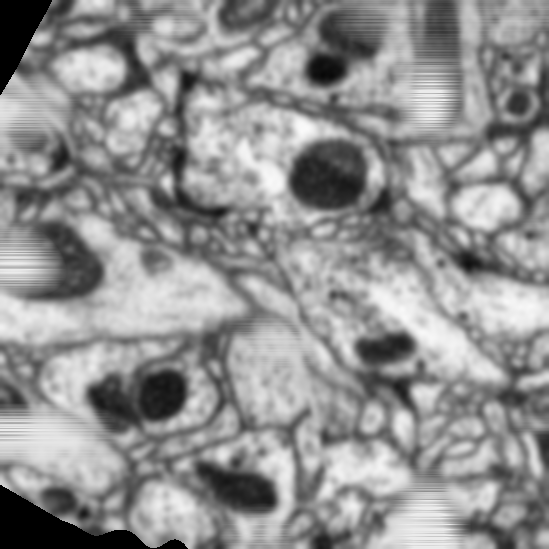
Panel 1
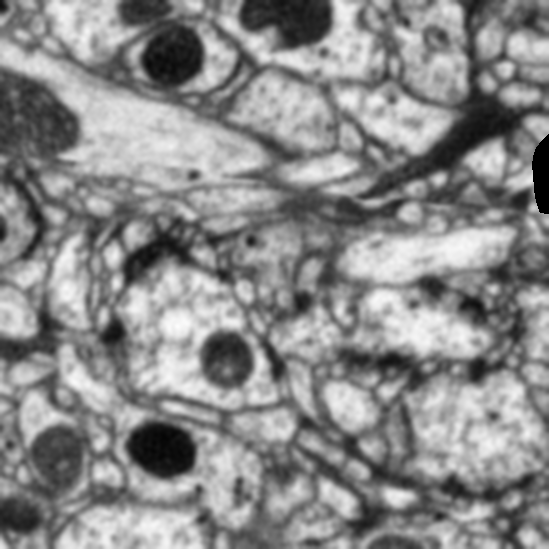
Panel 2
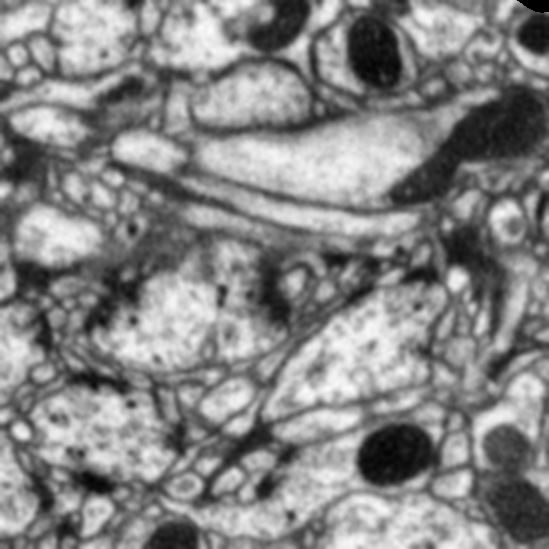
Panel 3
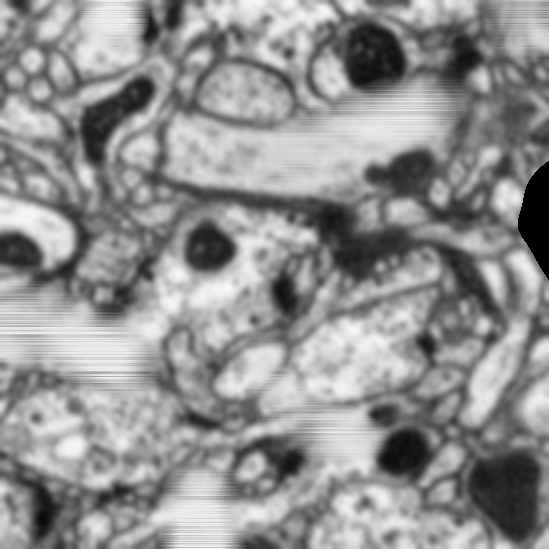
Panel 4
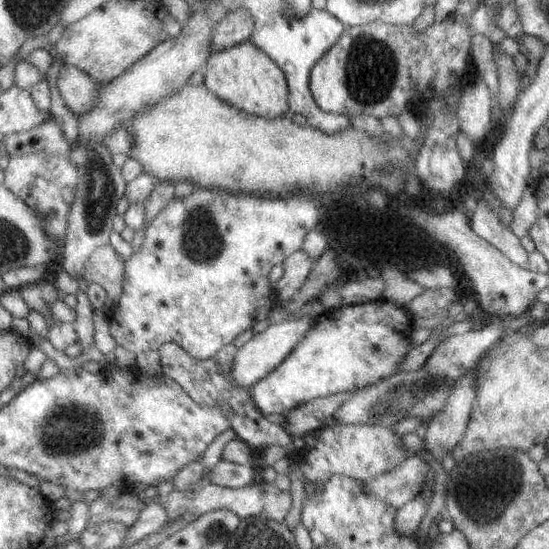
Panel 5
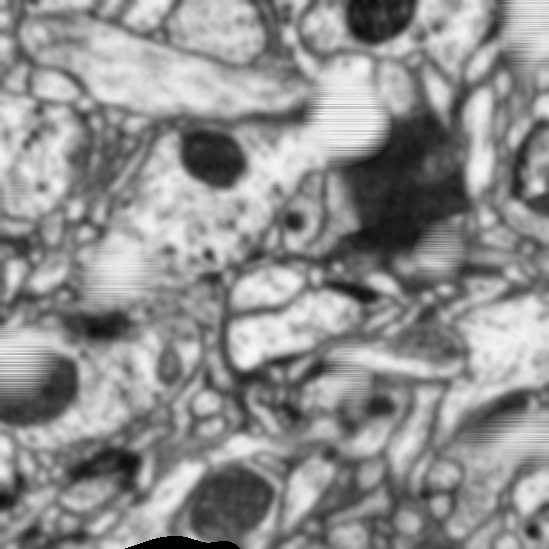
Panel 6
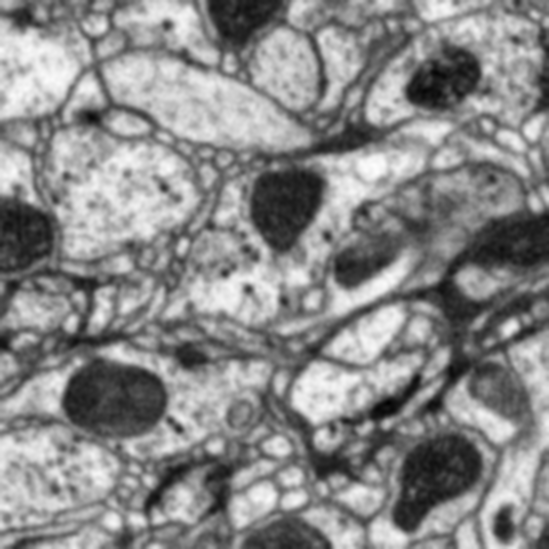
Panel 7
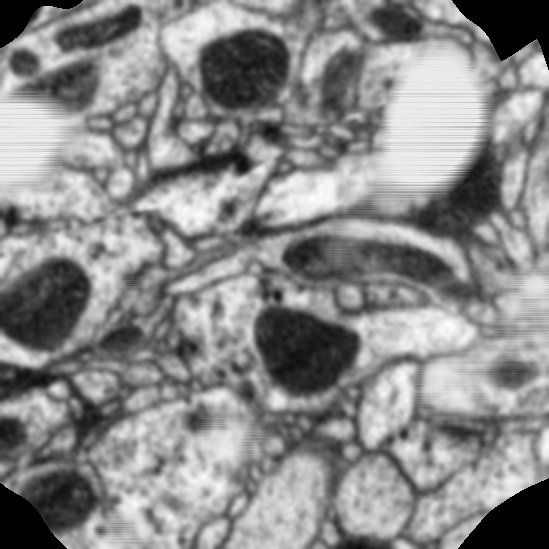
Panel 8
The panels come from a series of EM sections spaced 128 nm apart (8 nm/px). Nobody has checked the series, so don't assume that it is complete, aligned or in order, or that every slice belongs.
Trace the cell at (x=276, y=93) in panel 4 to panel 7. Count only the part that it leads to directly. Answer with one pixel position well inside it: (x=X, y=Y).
(x=281, y=65)

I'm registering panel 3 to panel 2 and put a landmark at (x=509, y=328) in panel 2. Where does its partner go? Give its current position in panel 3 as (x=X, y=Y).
(x=58, y=341)

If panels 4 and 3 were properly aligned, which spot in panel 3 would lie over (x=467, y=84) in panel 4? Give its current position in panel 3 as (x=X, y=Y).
(x=469, y=100)

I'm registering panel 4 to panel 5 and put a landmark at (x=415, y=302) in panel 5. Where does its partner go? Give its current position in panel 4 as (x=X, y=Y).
(x=424, y=306)

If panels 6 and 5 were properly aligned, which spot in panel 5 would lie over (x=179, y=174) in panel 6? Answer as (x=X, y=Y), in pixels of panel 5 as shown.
(x=179, y=249)

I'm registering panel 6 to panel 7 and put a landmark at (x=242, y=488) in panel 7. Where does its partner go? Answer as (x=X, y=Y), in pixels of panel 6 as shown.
(x=181, y=449)

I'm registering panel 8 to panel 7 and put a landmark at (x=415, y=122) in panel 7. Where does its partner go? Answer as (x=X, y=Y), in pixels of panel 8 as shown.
(x=460, y=356)

